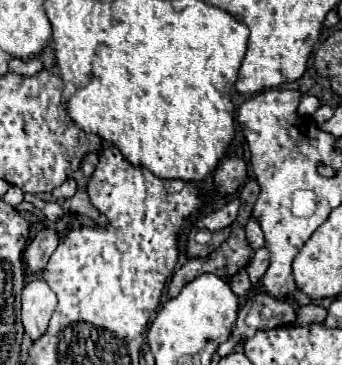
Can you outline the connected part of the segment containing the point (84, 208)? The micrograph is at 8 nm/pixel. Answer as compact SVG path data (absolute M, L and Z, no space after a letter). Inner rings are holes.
M78 189L76 195L66 199L62 207L64 207L64 213L76 213L76 215L82 215L82 217L90 217L100 227L108 225L108 219L102 213L98 213L98 209L90 203L88 193L84 189Z

